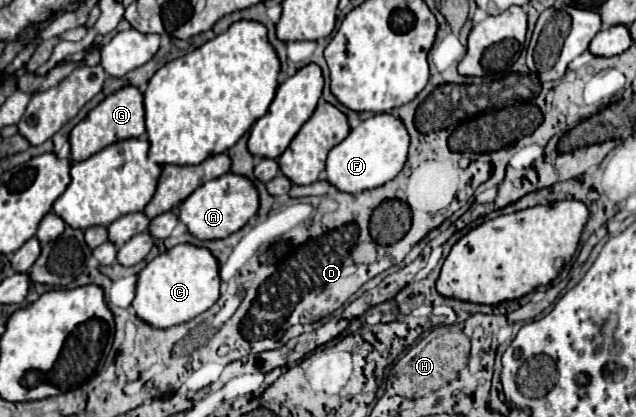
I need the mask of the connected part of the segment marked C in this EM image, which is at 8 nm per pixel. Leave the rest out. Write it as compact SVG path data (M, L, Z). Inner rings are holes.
M178 244L164 254L150 260L140 272L136 282L136 298L132 300L134 314L154 326L170 328L184 324L198 314L206 312L220 296L220 276L218 262L206 248L196 248L192 244Z

